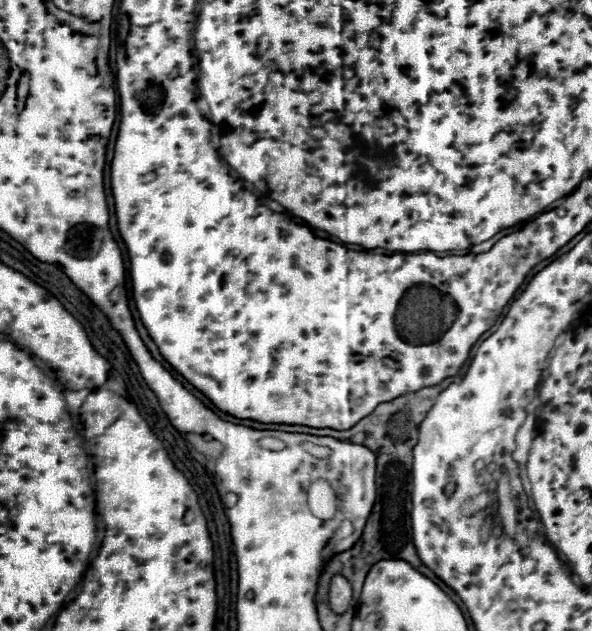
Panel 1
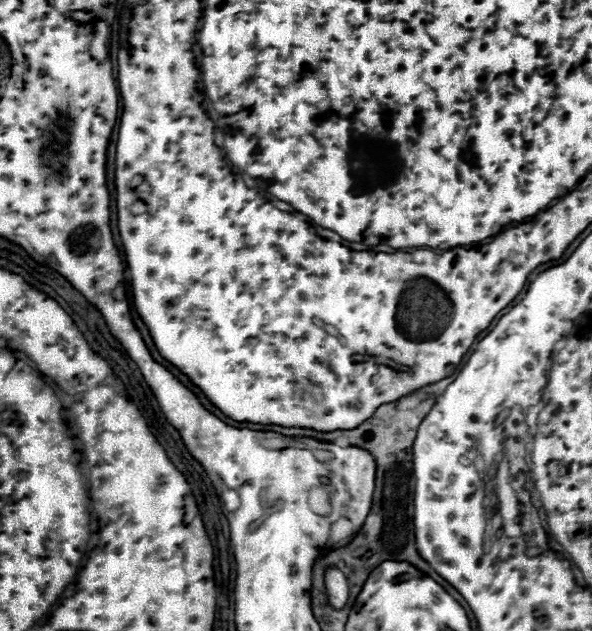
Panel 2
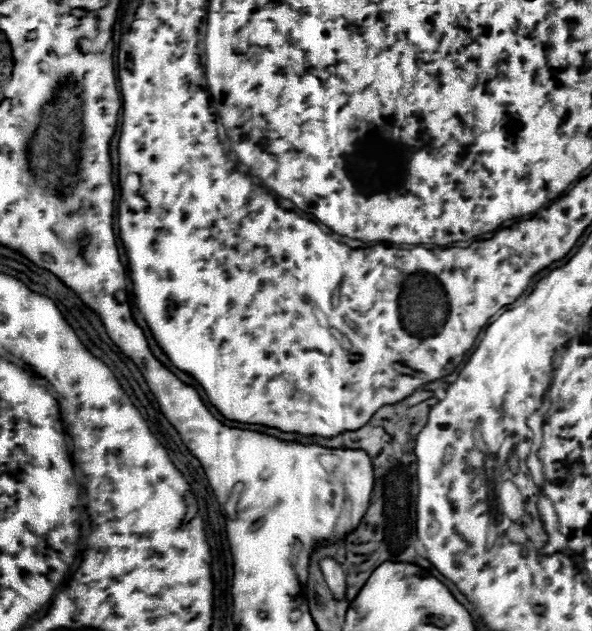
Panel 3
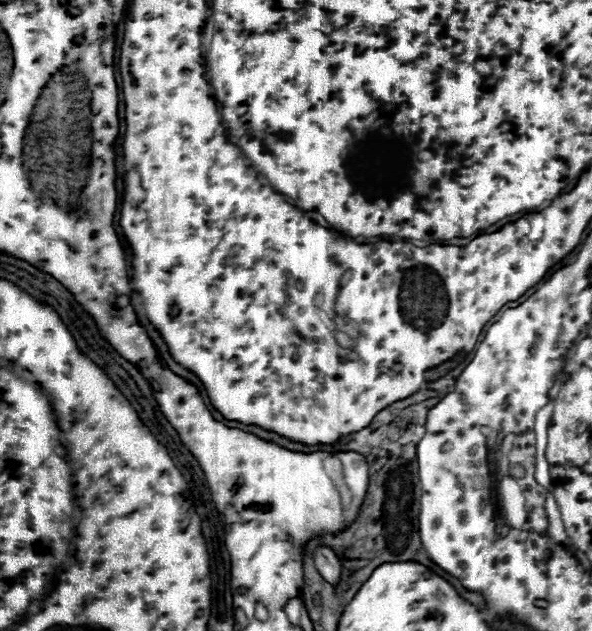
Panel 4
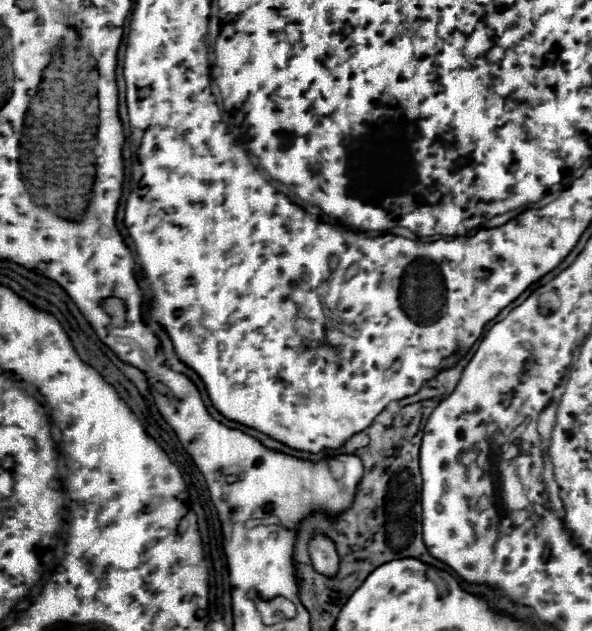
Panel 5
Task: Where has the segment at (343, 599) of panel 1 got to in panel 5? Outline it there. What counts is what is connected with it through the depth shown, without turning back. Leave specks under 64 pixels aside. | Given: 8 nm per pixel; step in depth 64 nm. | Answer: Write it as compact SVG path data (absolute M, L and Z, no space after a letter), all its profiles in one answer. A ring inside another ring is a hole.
M314 536L310 542L310 558L314 564L314 570L332 578L338 574L340 568L340 558L338 552L332 544L332 540L326 540L324 536Z

